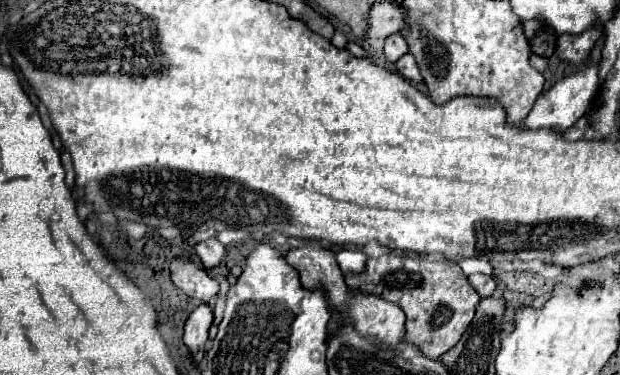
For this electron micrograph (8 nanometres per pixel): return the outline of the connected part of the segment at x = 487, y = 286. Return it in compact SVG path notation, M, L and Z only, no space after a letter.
M473 273L467 277L469 283L473 285L473 289L481 295L481 297L489 297L493 295L493 289L495 289L495 281L491 279L491 275L481 275L481 273Z

